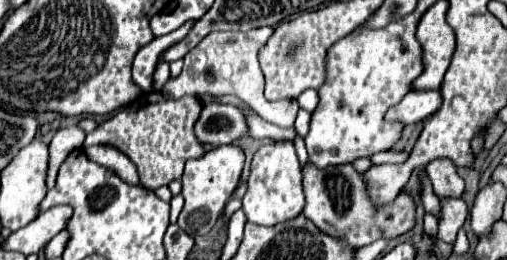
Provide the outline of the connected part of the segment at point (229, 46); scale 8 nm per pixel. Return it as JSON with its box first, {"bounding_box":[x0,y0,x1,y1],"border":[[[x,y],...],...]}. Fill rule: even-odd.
{"bounding_box":[161,26,299,128],"border":[[[261,26],[253,28],[249,32],[213,32],[207,34],[189,54],[185,54],[185,66],[179,76],[169,78],[169,82],[161,88],[161,94],[167,98],[177,100],[181,96],[223,96],[233,94],[241,98],[247,106],[251,106],[263,120],[281,126],[281,128],[293,128],[295,116],[299,110],[297,100],[281,100],[281,102],[269,102],[263,96],[263,74],[257,62],[259,48],[267,42],[267,38],[273,34],[273,28]]]}

